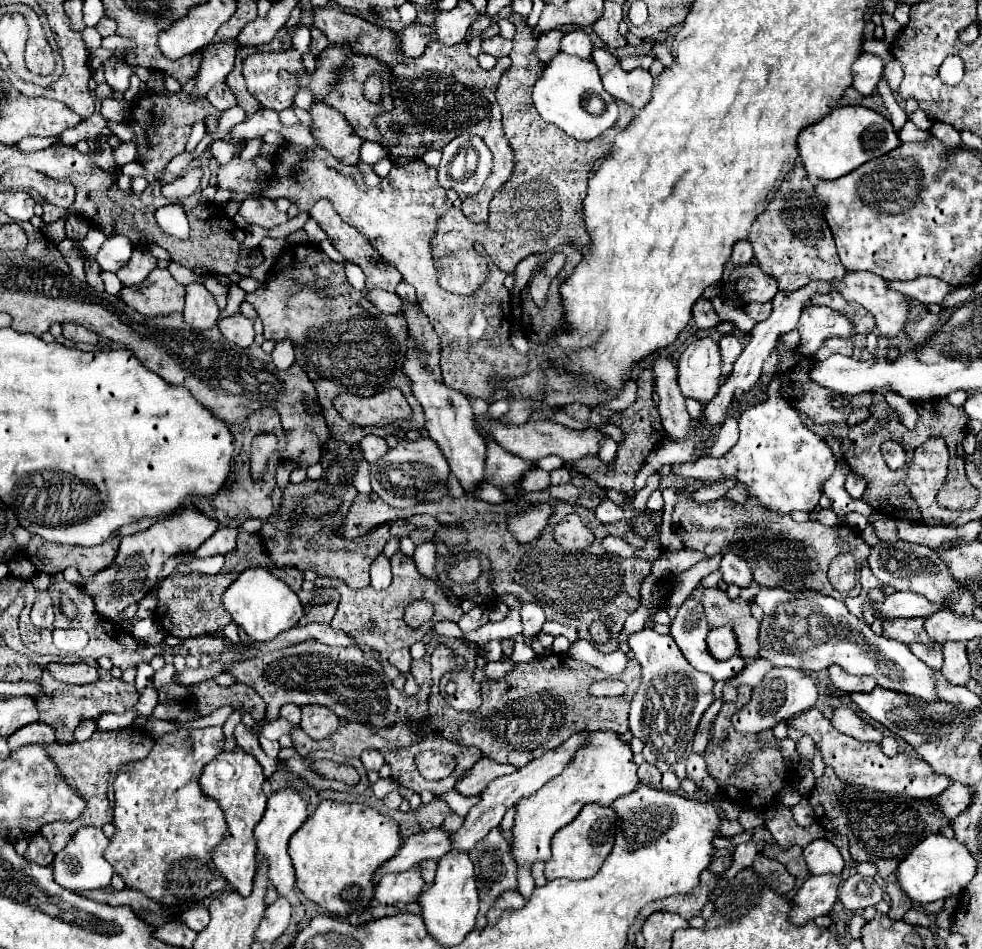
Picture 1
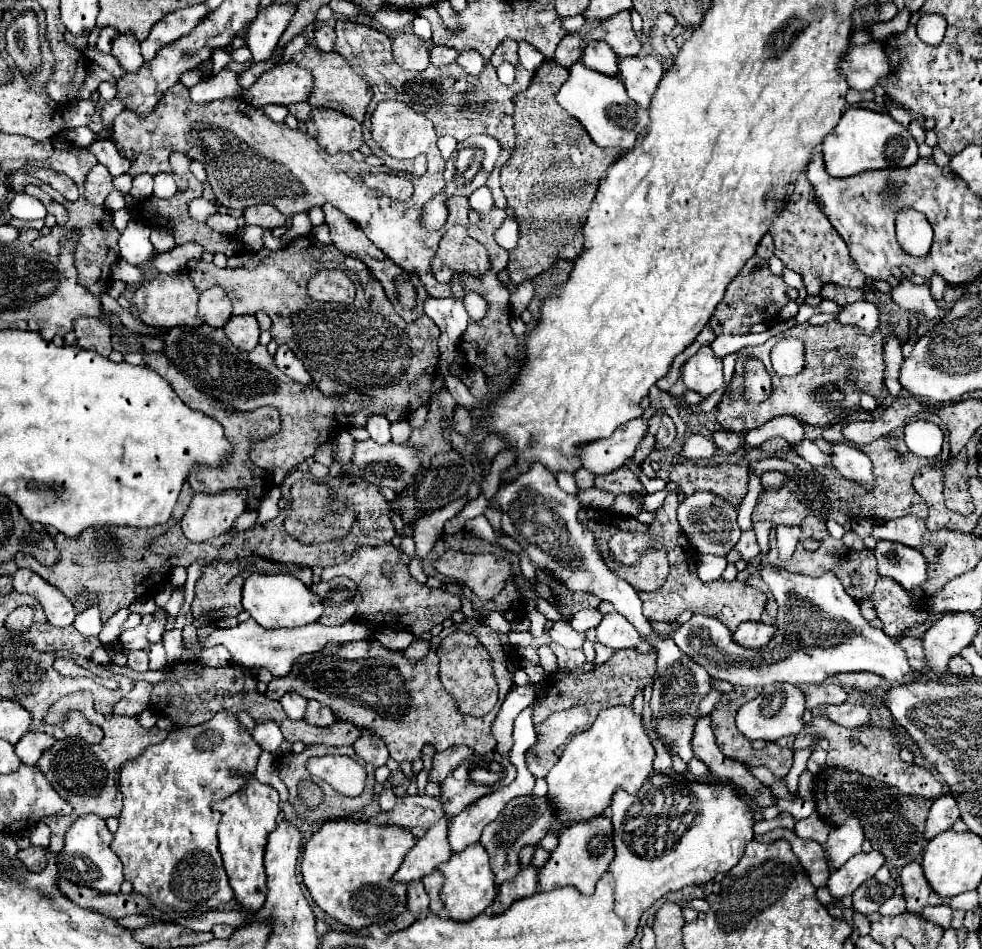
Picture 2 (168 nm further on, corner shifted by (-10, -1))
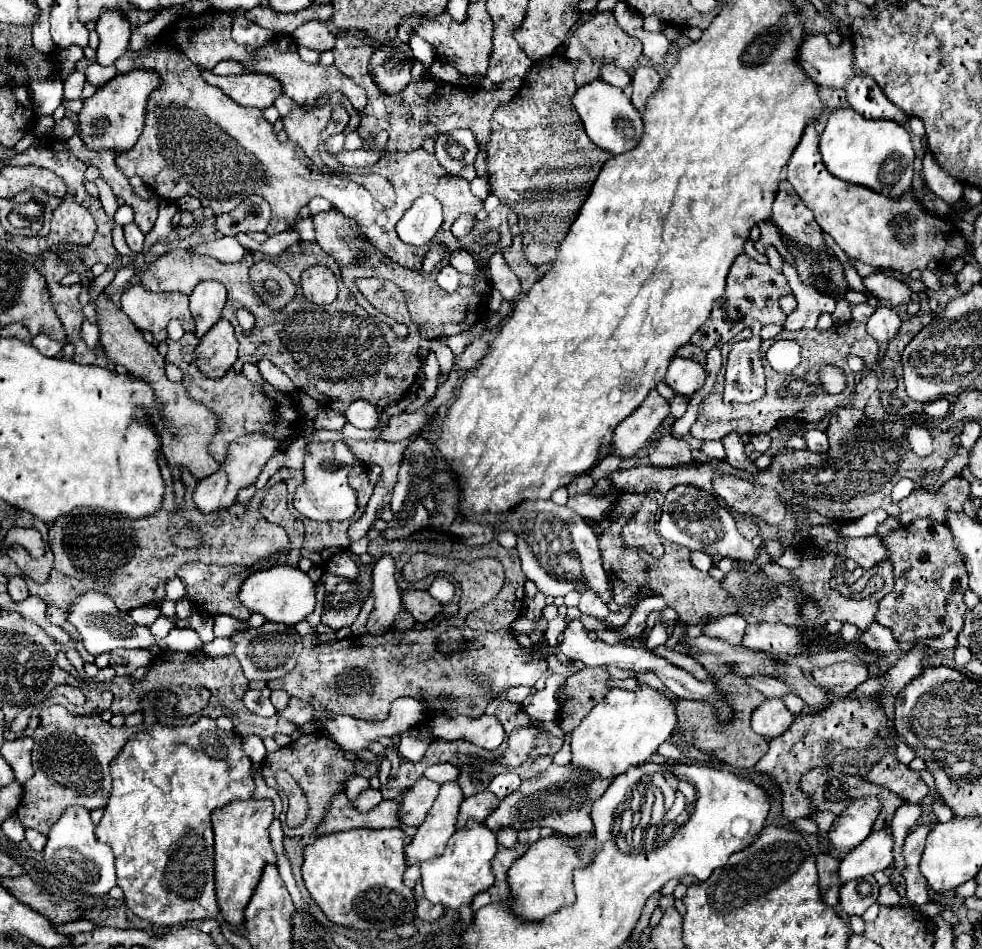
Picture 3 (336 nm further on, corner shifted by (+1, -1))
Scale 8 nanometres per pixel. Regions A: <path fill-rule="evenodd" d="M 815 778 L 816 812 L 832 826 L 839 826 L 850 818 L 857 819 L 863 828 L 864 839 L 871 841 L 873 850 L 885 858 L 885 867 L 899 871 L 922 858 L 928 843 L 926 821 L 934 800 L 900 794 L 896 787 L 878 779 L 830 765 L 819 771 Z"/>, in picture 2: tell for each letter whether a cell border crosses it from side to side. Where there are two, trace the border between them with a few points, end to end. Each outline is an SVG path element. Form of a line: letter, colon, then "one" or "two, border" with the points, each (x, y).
A: one

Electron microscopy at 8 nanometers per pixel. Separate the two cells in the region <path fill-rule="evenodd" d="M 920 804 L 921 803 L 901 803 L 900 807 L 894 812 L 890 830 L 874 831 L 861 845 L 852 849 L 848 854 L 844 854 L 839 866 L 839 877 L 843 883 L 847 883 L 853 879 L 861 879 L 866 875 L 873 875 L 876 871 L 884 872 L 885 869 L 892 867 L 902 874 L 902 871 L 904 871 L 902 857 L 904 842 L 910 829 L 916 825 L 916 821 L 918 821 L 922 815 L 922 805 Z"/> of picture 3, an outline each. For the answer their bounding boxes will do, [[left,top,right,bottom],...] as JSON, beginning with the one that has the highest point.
[[890,803,922,874],[839,830,894,883]]

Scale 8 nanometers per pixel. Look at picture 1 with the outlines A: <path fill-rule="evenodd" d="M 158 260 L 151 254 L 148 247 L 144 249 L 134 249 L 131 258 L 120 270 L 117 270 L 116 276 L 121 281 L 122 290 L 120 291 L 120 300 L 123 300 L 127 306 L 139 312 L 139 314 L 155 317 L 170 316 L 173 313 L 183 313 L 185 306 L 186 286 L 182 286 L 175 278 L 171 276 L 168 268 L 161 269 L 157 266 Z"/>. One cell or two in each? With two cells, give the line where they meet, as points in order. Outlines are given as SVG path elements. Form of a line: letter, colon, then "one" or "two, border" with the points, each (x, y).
A: two, border (156, 265), (142, 281), (135, 285), (124, 287)

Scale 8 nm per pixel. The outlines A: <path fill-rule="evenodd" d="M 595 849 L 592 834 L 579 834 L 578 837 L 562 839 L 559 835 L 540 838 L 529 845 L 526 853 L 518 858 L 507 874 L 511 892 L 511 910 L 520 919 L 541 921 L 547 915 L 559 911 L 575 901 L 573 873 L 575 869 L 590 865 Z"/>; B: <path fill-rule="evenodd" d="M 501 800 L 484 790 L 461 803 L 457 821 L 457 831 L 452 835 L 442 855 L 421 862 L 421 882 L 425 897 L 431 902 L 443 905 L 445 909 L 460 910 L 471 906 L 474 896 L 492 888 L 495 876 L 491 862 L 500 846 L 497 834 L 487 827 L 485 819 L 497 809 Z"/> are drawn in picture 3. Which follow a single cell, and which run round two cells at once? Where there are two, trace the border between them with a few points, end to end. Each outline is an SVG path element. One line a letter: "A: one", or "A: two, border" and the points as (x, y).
A: one
B: two, border (484, 822), (469, 818), (457, 828)

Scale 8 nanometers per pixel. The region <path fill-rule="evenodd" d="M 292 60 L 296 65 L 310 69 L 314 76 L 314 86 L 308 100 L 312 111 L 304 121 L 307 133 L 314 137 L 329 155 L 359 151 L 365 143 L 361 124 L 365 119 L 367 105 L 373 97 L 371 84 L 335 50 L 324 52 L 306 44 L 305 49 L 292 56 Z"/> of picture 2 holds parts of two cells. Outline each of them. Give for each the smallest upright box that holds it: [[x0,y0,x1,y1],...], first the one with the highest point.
[[292,44,374,124],[304,108,365,155]]

